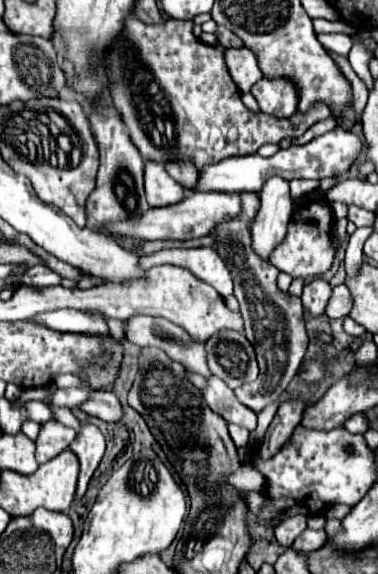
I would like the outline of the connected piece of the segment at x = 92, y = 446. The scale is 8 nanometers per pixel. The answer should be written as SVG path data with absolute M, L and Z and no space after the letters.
M82 425L80 433L76 435L76 439L70 445L70 451L78 457L80 461L80 477L78 477L78 489L76 489L76 501L82 499L82 495L86 493L88 481L92 477L92 473L96 471L102 455L104 455L104 435L100 433L100 429L96 425Z

